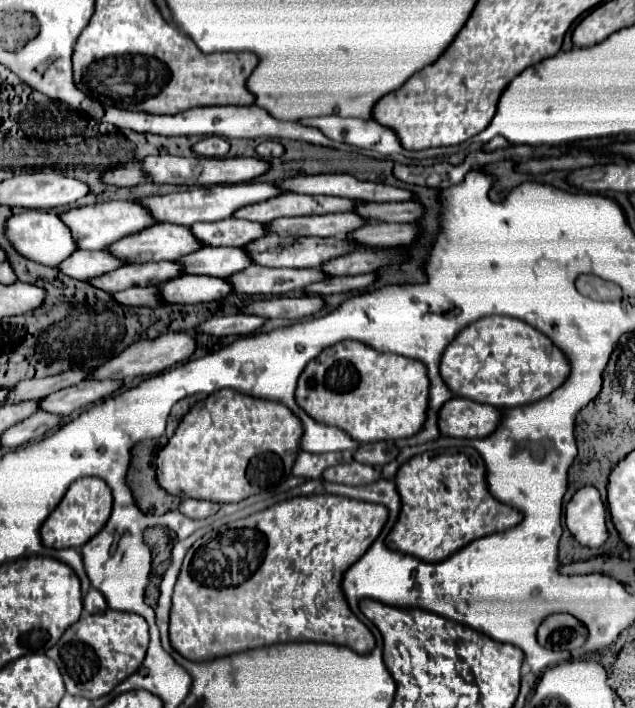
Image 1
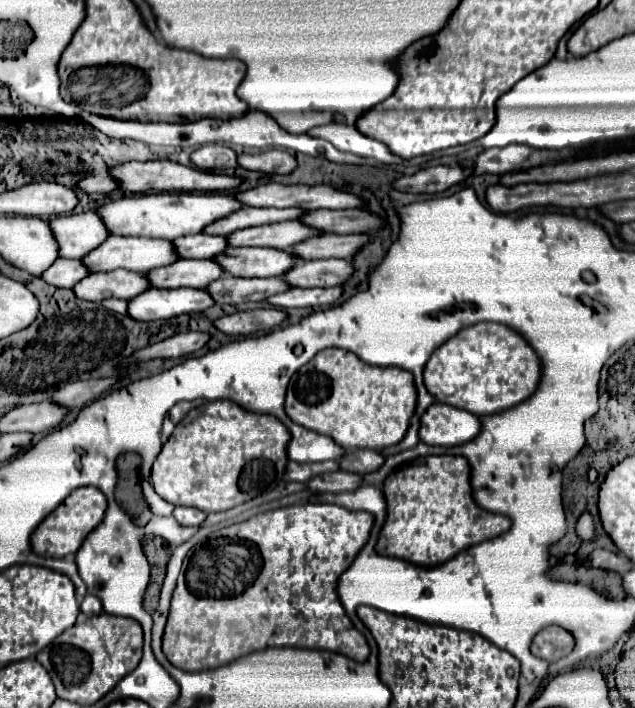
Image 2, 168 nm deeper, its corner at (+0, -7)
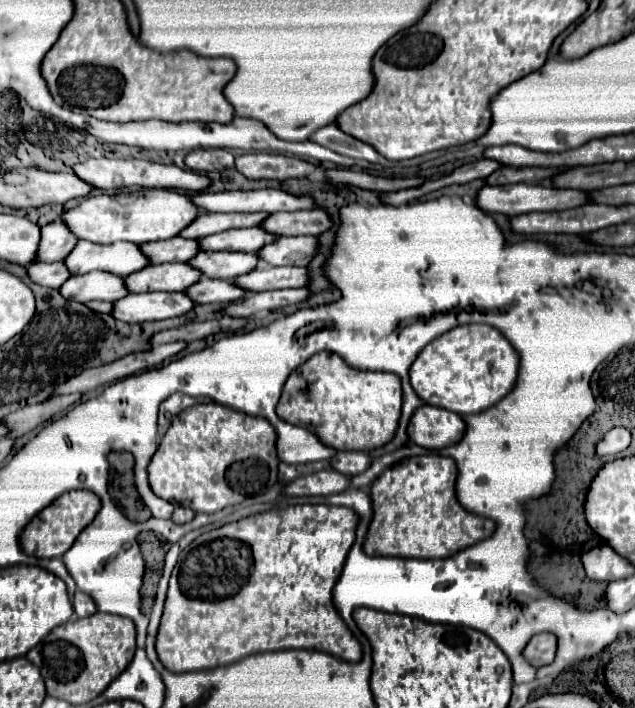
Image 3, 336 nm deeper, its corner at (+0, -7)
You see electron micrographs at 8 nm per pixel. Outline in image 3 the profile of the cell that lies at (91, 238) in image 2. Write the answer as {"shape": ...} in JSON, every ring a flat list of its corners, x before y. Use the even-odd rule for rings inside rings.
{"shape":[[55,220,41,228,41,244,35,262,59,262,73,250,75,244,77,238,69,232,69,228,65,228,63,220]]}

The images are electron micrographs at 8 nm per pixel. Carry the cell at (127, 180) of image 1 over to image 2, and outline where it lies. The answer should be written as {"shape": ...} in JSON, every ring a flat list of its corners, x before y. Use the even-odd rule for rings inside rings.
{"shape":[[97,174,97,176,89,176,89,178,81,180,79,188,85,190,85,192,89,192,89,194,93,194,93,192,107,194,107,192,117,190,119,182,113,176,109,176,109,174]]}

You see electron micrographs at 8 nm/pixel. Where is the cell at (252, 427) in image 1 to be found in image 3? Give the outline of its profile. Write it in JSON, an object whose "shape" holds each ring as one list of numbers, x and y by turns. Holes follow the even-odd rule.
{"shape":[[209,402,209,404,197,404,193,408,187,408,181,412,181,416,175,416,171,422,167,434,163,436,157,452,151,458,151,464,147,468,149,472,149,484,151,490,175,504,175,506,189,506,193,512,217,512,225,506,233,506,243,502,247,496,267,492,277,482,277,450,275,450,277,434,273,426,255,416,241,414,237,410,231,410,227,406]]}

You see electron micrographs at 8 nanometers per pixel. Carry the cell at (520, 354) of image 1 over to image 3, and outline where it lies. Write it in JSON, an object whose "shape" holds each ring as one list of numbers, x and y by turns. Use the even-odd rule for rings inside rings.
{"shape":[[485,324,457,326,429,342,409,368,415,394,431,406,451,410,459,416,483,412,497,404,513,386,519,370,519,356,505,336]]}

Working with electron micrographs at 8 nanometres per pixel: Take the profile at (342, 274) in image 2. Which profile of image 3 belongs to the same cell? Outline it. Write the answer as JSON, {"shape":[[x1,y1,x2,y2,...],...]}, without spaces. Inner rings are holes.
{"shape":[[257,266,253,272,237,276,233,284,245,292,303,288,307,284,307,270,295,266]]}

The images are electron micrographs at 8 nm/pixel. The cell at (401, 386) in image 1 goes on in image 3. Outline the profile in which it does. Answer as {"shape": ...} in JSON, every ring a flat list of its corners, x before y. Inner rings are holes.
{"shape":[[319,352,291,372,277,404,281,420,303,426,335,450,369,452,393,440,401,416,401,382,391,372,369,372,347,366,341,356]]}

